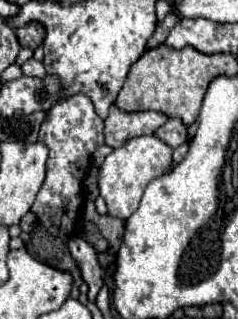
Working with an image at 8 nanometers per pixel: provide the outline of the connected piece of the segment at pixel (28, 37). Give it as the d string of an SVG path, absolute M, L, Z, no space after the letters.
M29 22L21 28L17 28L17 38L19 38L21 46L35 50L37 46L41 46L41 42L45 38L45 28L39 22Z

